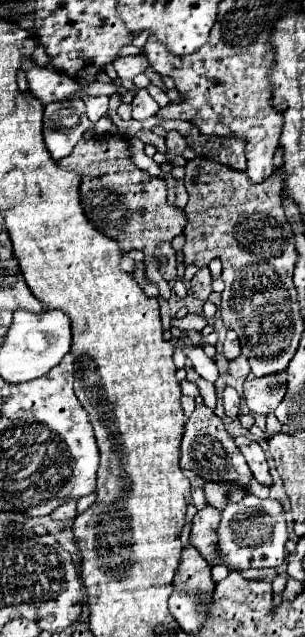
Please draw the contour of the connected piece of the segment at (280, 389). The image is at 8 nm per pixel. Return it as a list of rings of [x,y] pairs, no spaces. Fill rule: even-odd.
[[[280,371],[278,375],[254,377],[248,375],[244,381],[244,399],[252,413],[268,415],[274,413],[278,403],[286,393],[286,373]]]

